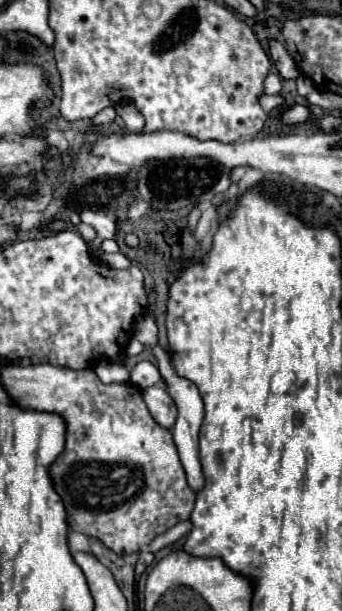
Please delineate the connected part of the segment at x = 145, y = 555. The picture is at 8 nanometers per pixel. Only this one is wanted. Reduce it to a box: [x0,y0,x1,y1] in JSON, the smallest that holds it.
[136,549,154,577]

